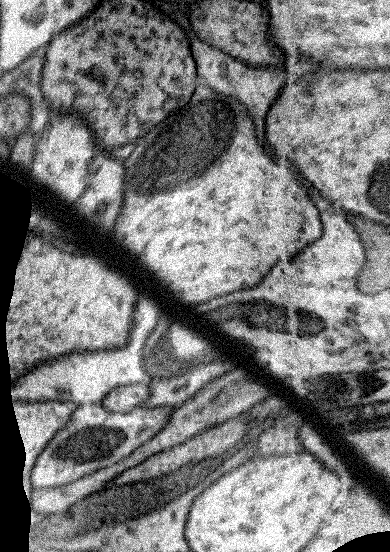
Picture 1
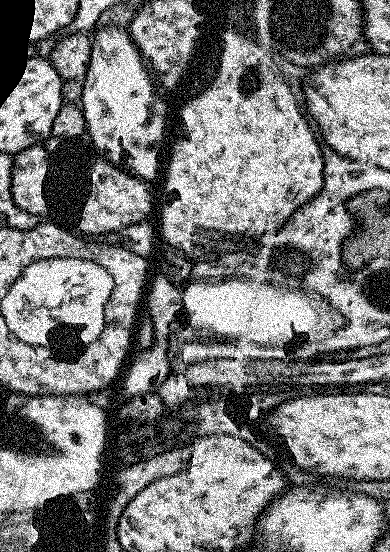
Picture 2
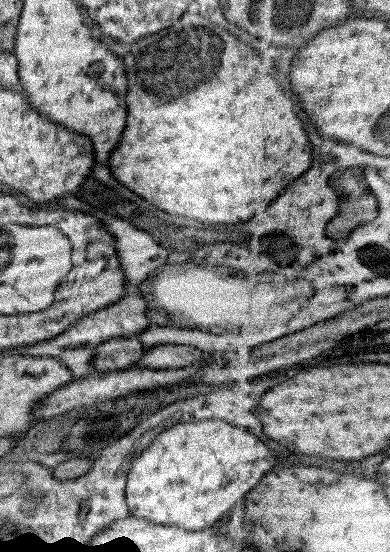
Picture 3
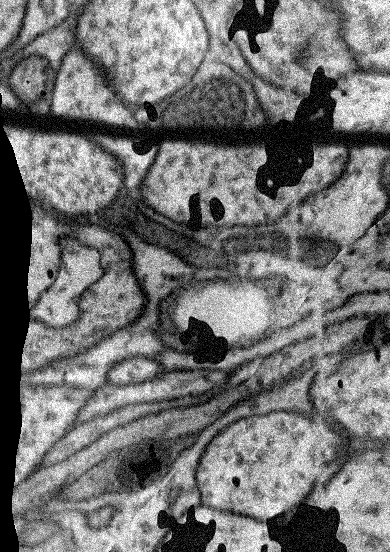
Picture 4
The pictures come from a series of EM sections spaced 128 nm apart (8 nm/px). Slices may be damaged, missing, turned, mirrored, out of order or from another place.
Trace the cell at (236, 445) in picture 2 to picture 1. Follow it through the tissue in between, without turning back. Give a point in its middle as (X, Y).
(265, 515)

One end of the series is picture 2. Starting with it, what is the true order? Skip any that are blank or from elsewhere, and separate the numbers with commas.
2, 3, 4, 1

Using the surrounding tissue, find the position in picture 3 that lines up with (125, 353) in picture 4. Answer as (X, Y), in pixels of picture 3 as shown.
(85, 332)

